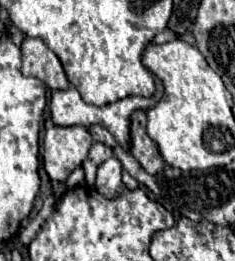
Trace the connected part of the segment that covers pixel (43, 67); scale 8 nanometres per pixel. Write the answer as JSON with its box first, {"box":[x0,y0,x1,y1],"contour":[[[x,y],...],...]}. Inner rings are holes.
{"box":[21,38,69,90],"contour":[[[25,38],[21,44],[23,66],[21,72],[25,76],[35,76],[43,80],[51,90],[67,90],[69,80],[65,70],[51,48],[41,38]]]}

